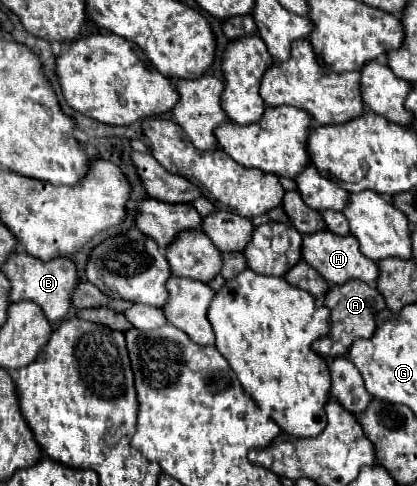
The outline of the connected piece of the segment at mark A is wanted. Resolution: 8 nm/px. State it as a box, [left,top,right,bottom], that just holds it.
[313,281,387,359]

